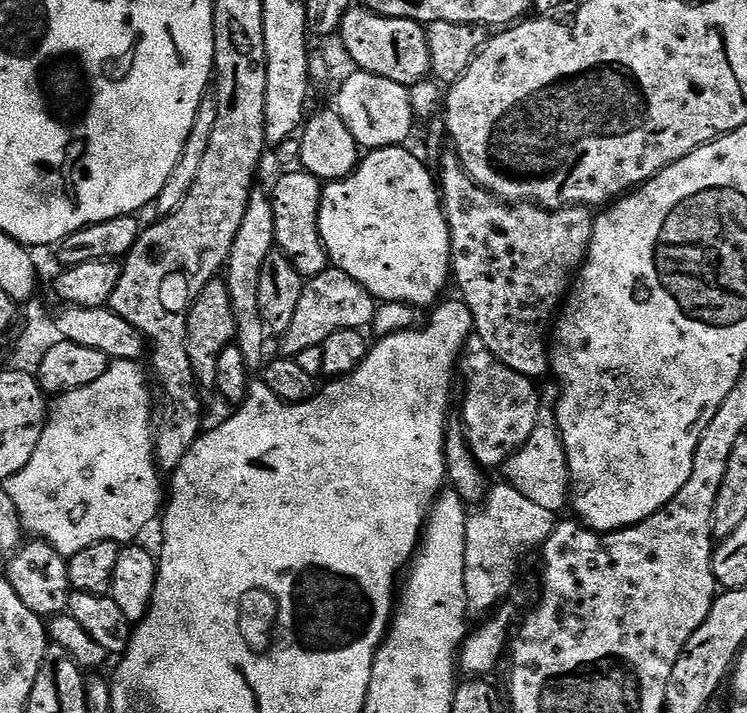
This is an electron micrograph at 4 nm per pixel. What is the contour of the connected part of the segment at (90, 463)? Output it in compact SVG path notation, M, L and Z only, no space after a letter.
M118 360L109 363L106 374L98 378L98 382L90 382L90 386L79 388L73 392L66 392L55 397L54 403L48 409L48 425L44 428L42 442L38 442L38 450L34 450L34 458L18 470L6 481L6 487L10 498L14 498L14 506L18 506L20 520L24 523L25 529L33 537L47 542L54 546L65 558L78 554L78 550L86 550L86 546L94 546L94 542L112 540L115 544L124 546L137 539L136 535L151 522L159 517L162 512L162 496L160 500L160 479L156 462L156 441L154 439L154 423L152 424L152 392L148 389L148 380L144 377L141 365L134 360Z

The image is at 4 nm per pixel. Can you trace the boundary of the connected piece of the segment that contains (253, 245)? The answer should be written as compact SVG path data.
M253 191L251 198L248 199L246 214L242 217L242 226L238 226L238 234L234 234L234 246L230 246L226 265L228 301L232 304L232 313L236 319L236 340L245 354L260 352L264 348L266 329L258 310L258 281L266 258L275 248L274 210L269 193Z

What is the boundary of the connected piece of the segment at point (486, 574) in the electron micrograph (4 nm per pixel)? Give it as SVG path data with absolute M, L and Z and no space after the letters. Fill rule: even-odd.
M507 482L508 484L498 484L496 483L489 489L483 504L476 514L471 513L468 518L467 528L466 528L466 557L463 558L463 584L466 586L466 598L467 598L467 612L468 617L471 621L479 622L485 619L502 601L500 601L506 594L510 593L515 582L516 576L518 574L518 568L522 558L525 556L526 552L530 549L539 549L543 547L545 541L550 538L550 534L554 532L557 525L559 524L560 518L559 515L547 509L543 509L538 502L534 502L529 493L524 493L518 491L516 486L513 483Z

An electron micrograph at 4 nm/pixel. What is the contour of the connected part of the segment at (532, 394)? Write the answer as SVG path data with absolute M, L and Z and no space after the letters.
M475 334L469 336L463 350L458 354L458 376L464 379L464 437L468 439L470 450L480 467L493 470L507 465L508 461L520 451L520 448L534 434L534 426L539 424L542 415L540 409L540 392L535 388L533 377L518 374L518 370L510 370L506 362L498 362L494 354L490 354L490 346L482 342L482 338Z

